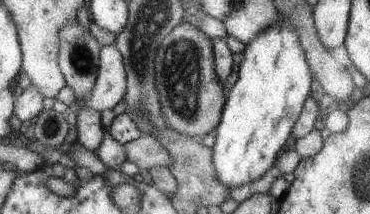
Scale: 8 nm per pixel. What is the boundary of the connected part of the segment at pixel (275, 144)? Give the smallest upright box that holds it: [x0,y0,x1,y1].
[211,16,316,192]

